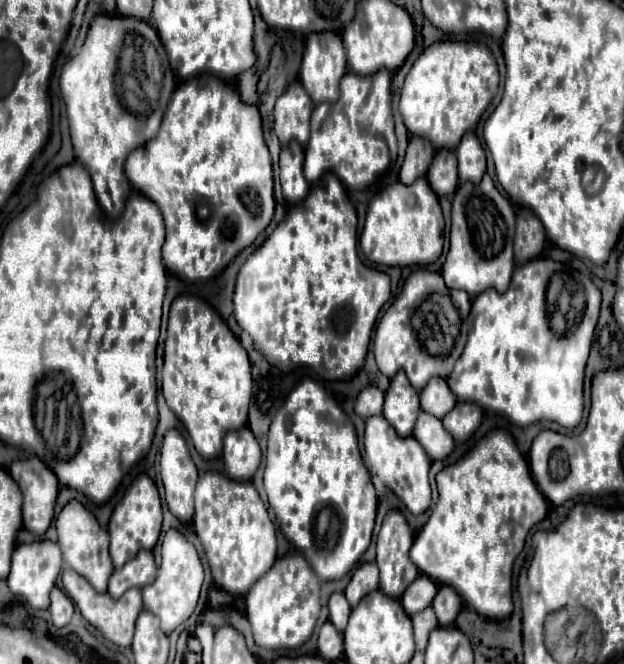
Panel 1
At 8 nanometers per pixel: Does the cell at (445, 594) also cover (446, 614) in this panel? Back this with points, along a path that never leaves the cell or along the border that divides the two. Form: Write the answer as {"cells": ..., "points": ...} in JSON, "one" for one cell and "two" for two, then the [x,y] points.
{"cells":"one","points":[[449,602],[447,614]]}

